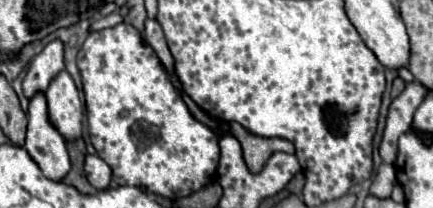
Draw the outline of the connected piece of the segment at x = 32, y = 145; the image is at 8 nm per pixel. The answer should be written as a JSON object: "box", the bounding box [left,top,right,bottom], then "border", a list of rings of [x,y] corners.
{"box":[25,94,71,182],"border":[[[43,94],[33,96],[29,102],[29,126],[25,150],[37,162],[41,172],[53,182],[61,182],[71,170],[65,140],[49,122]]]}

